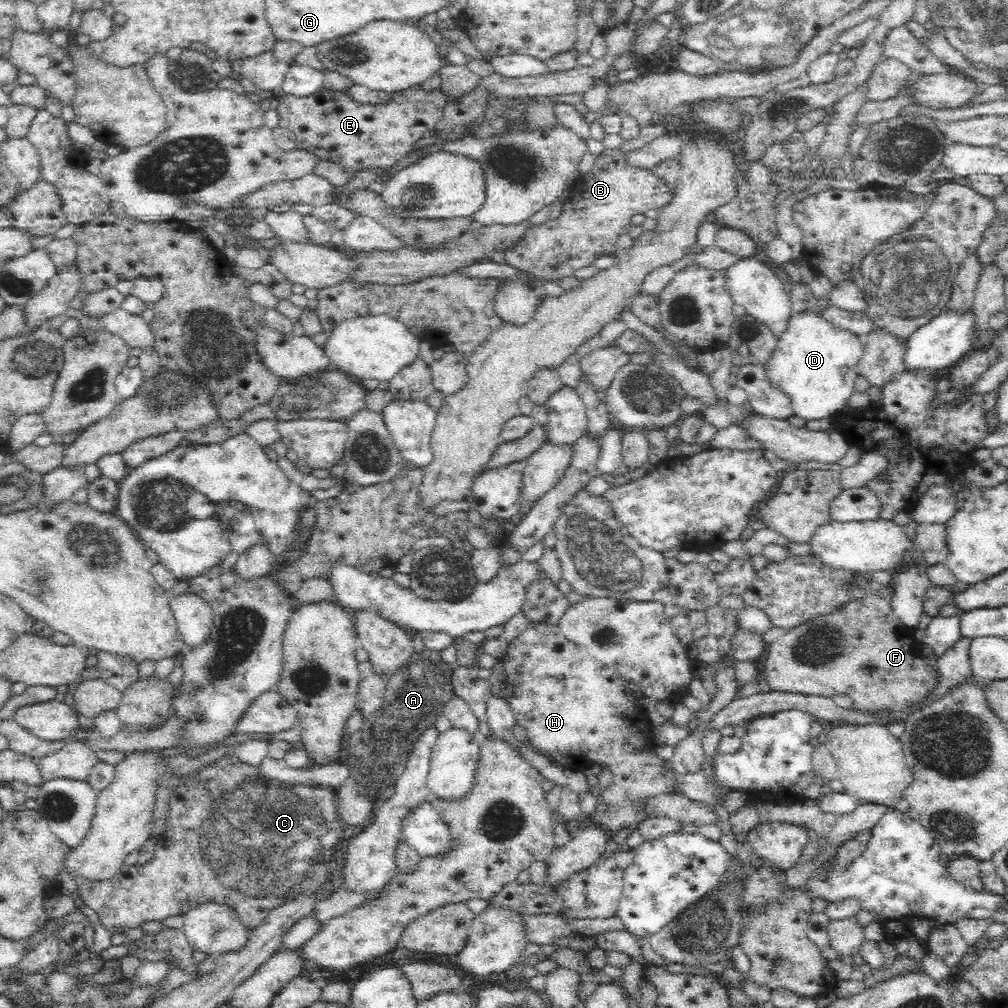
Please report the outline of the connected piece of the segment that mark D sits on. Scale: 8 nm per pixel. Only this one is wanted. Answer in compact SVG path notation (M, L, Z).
M816 313L794 314L770 357L760 367L769 386L784 394L792 404L792 415L810 420L839 420L842 409L855 391L856 368L864 355L863 338L852 332L833 328Z

